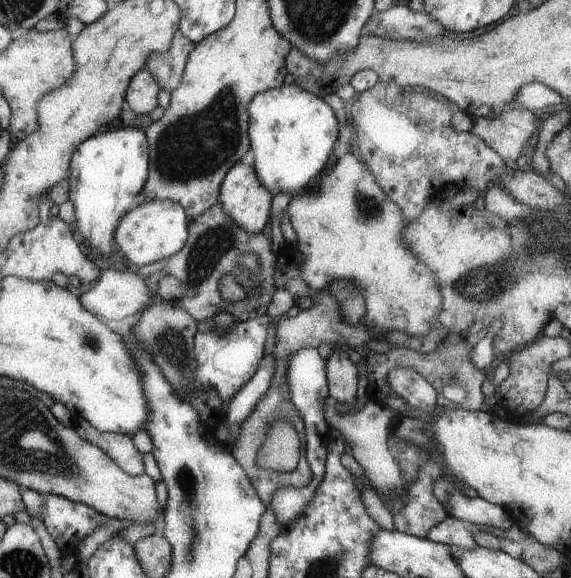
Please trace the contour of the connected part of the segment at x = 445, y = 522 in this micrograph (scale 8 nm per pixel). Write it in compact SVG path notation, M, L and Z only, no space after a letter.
M448 514L437 526L429 529L426 537L436 543L469 550L478 546L470 529L468 522Z

